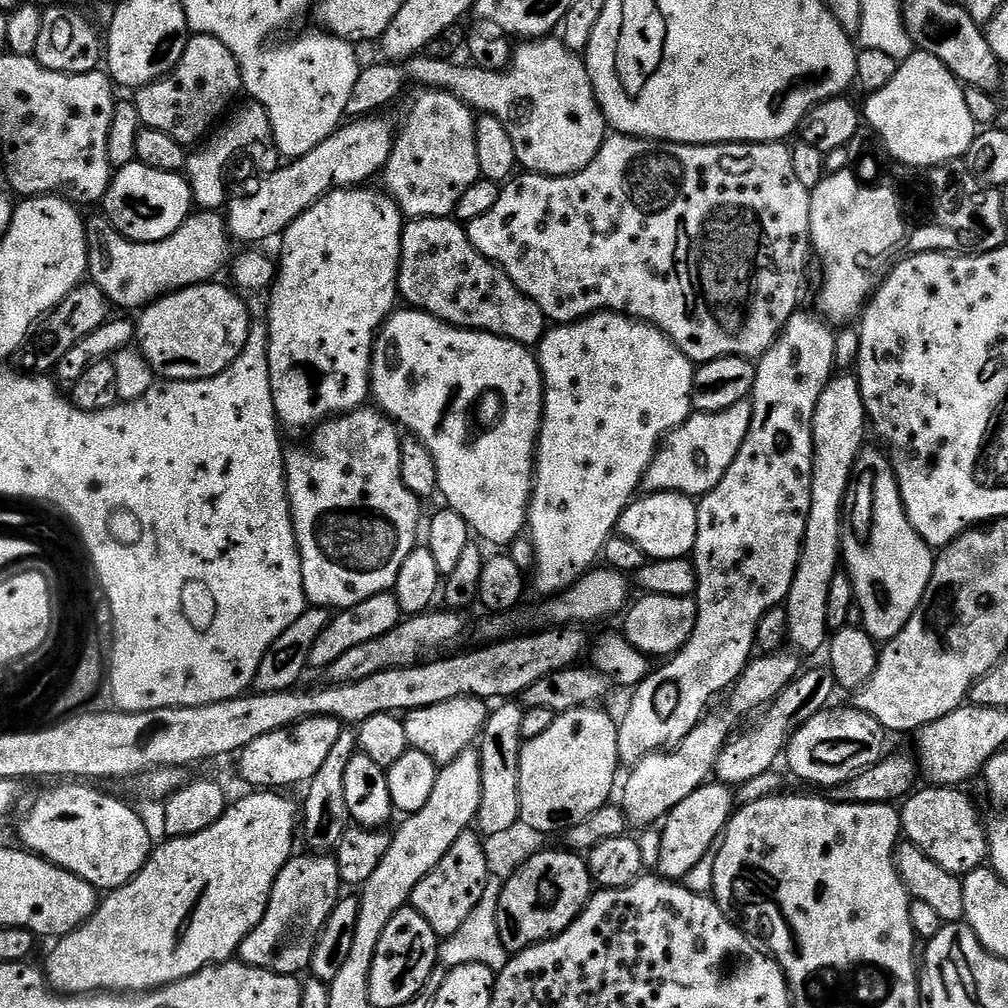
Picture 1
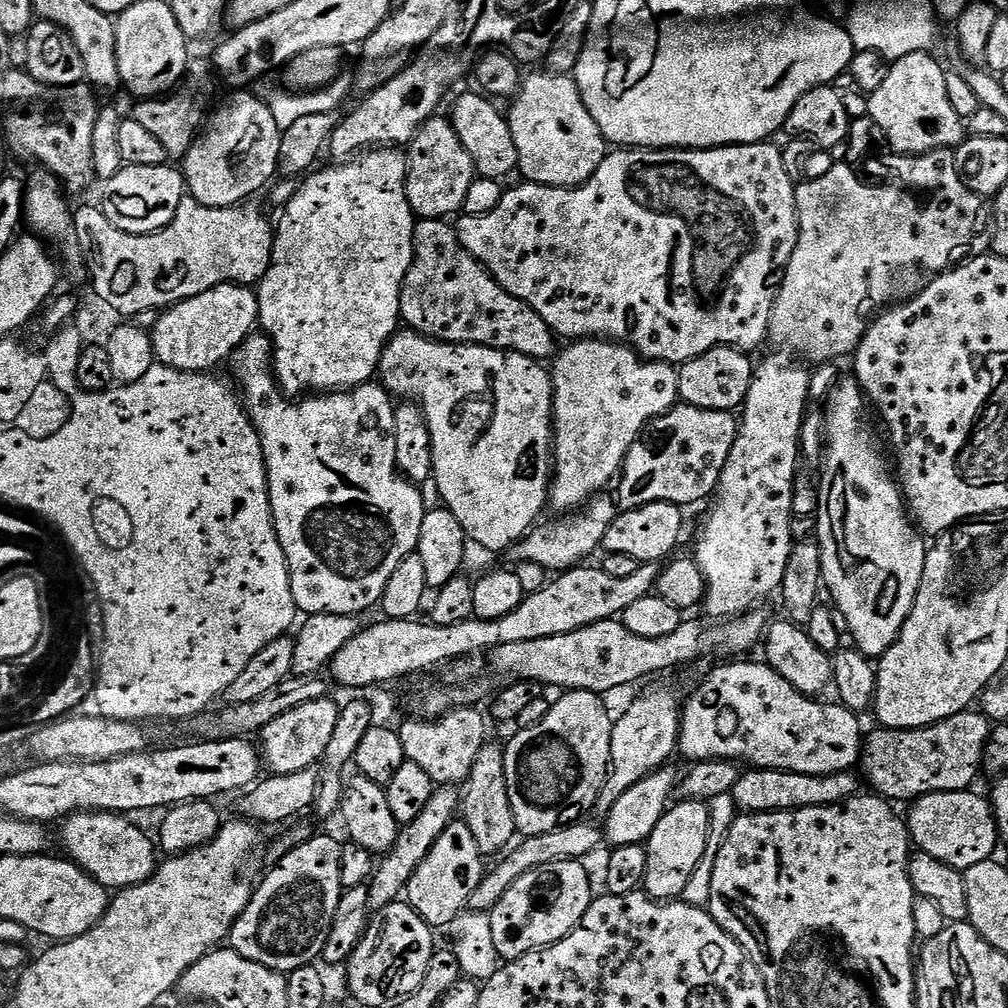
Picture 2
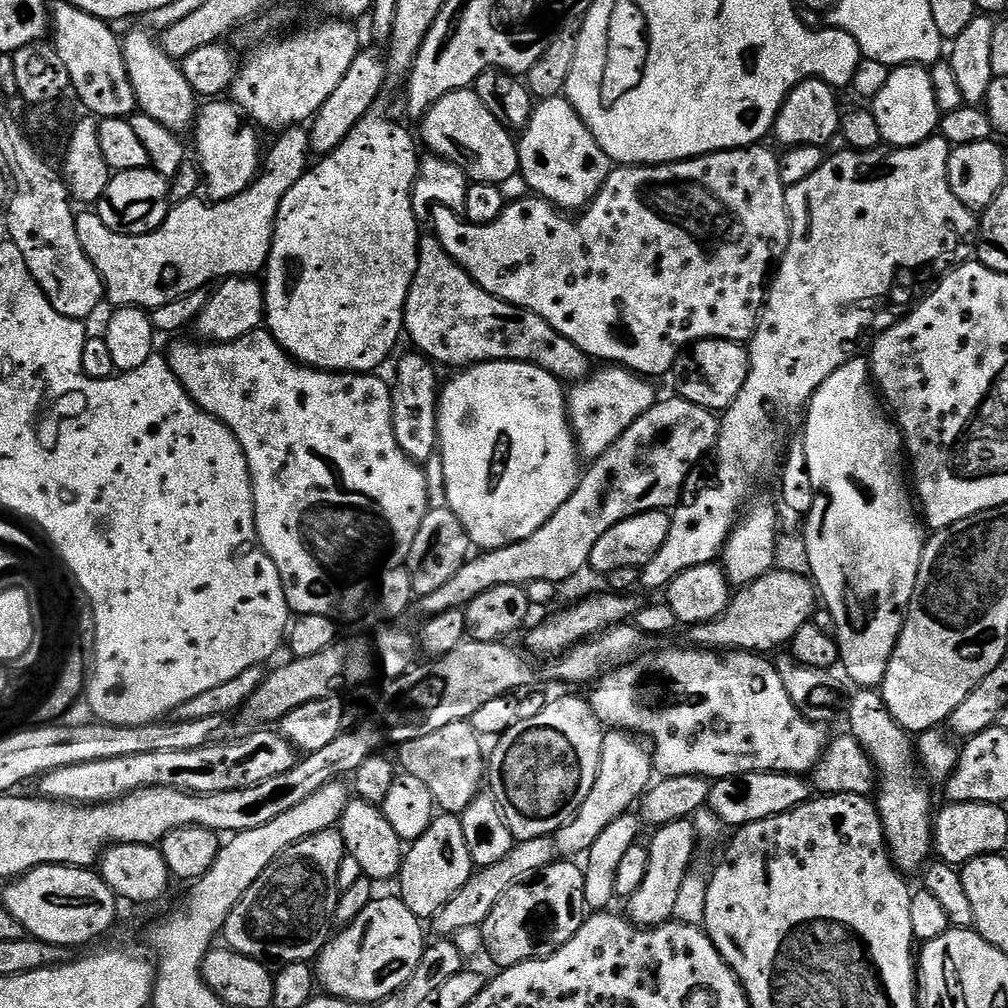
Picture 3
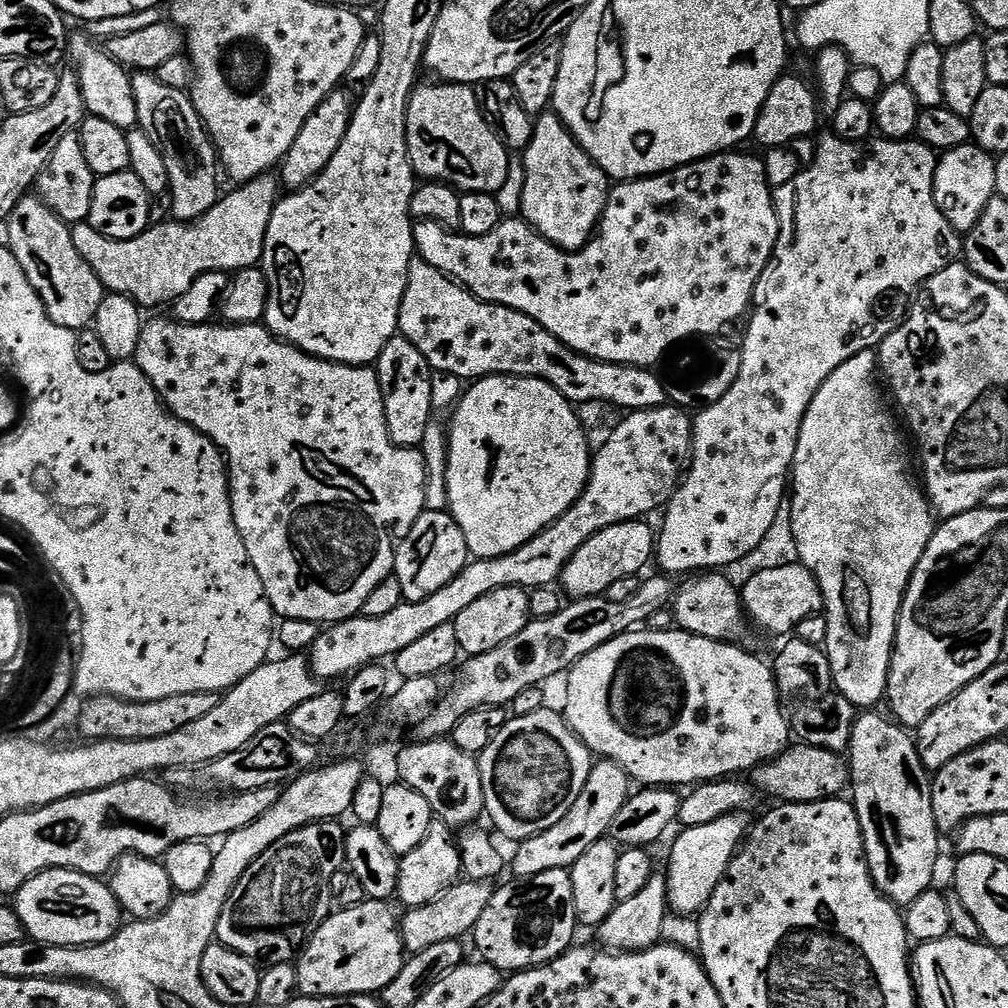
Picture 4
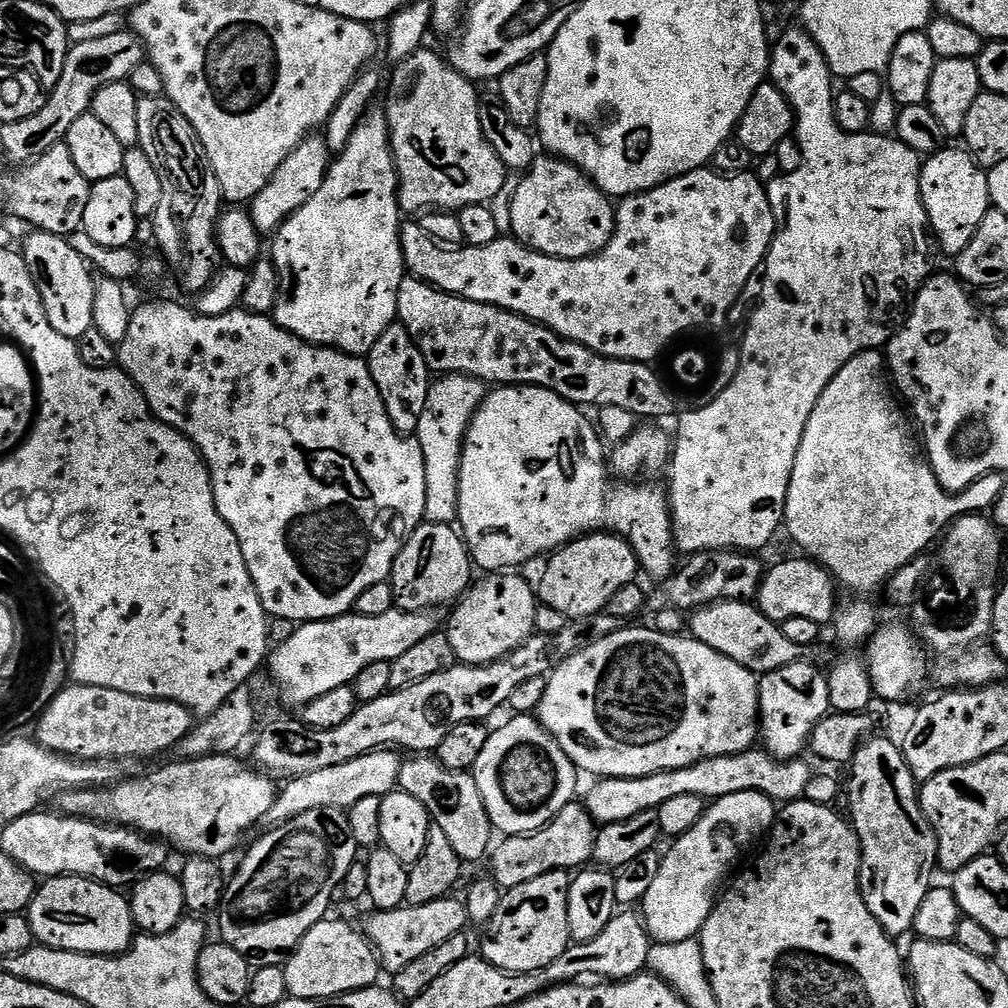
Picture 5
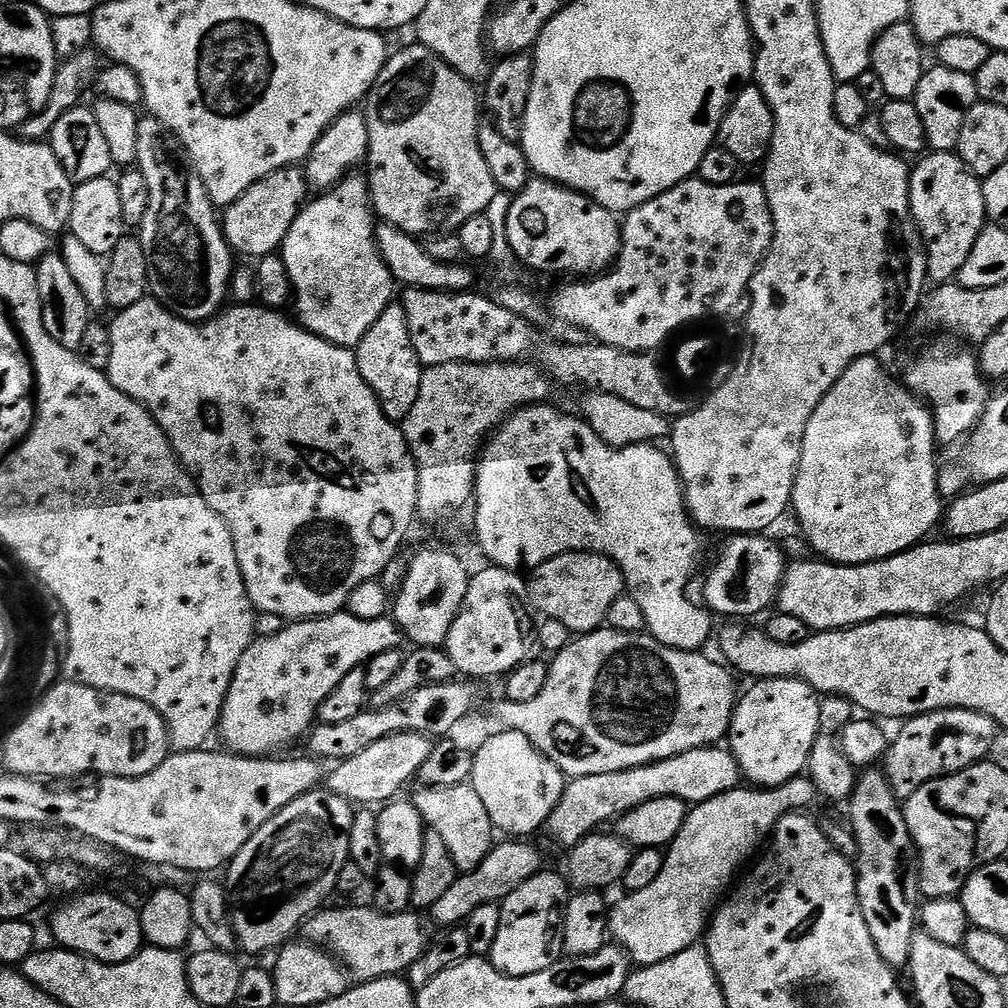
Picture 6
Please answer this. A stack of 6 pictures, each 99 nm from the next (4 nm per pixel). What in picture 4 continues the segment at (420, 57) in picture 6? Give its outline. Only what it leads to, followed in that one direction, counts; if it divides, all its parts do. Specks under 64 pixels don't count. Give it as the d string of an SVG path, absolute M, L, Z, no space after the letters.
M417 83L408 103L406 142L413 173L424 182L449 184L461 194L495 194L506 182L510 153L480 113L475 87L432 83L436 84Z

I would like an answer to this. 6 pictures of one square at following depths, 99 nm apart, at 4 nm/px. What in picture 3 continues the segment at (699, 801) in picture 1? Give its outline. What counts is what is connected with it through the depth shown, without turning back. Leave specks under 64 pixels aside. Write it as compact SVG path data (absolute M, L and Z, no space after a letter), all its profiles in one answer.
M691 819L670 822L651 833L652 844L647 845L650 854L650 870L646 870L646 878L642 886L633 896L627 897L627 919L641 929L658 928L661 924L669 923L673 919L674 904L680 891L685 889L685 880L693 867L692 855L698 848L695 826Z

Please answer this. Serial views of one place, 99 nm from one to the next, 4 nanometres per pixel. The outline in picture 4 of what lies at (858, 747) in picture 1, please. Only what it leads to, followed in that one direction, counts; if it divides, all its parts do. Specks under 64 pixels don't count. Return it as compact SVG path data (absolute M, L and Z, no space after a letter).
M631 630L624 632L618 637L598 646L597 649L590 650L581 660L574 664L567 673L568 684L572 687L572 708L570 707L570 720L576 728L597 749L611 754L617 760L632 768L637 777L645 785L655 786L657 784L679 784L681 786L699 786L718 782L719 780L729 780L731 776L751 777L756 770L766 770L770 766L777 766L785 761L784 748L794 744L792 726L789 713L782 708L780 702L781 691L776 686L776 678L771 667L768 668L756 656L751 656L748 652L736 648L735 643L722 640L711 640L696 636L692 632L683 630L671 630L667 632L657 632L651 630Z

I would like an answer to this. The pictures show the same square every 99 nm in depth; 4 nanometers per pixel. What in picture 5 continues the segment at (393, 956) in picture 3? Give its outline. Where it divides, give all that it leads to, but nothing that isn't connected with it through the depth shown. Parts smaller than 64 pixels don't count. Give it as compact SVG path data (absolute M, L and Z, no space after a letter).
M332 919L319 920L291 949L289 960L283 961L286 990L291 999L328 1000L377 983L376 975L381 975L382 969L376 949L368 943L367 936L359 927L351 928L344 920Z

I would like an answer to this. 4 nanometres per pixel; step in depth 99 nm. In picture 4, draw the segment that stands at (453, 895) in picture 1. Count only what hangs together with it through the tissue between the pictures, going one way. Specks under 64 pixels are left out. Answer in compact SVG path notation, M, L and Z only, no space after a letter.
M436 818L433 819L426 838L422 838L418 846L403 853L395 895L409 913L426 910L431 904L438 902L442 894L454 890L454 886L458 886L465 879L460 835L453 825Z

